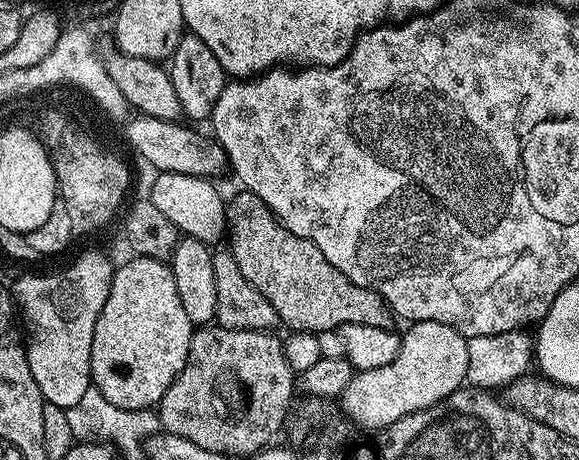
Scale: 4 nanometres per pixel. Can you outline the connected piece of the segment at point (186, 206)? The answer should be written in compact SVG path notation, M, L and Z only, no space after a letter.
M161 171L155 176L152 183L152 195L150 202L154 209L159 209L176 230L187 238L197 239L209 245L225 238L228 230L228 218L224 212L226 206L225 196L220 196L220 191L215 187L211 178L203 179L197 175L186 173L174 173L173 171Z

